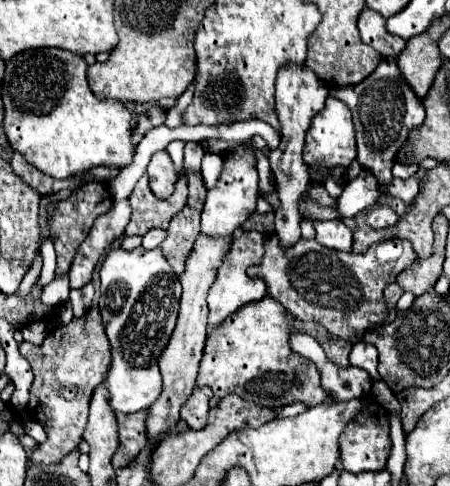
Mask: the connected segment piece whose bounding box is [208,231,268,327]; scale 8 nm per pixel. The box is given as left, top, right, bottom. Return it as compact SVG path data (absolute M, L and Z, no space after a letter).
M258 231L236 233L236 237L232 241L232 249L226 255L222 267L218 269L218 277L216 277L214 285L210 287L210 293L208 293L208 307L210 307L210 321L208 323L210 323L210 327L224 321L228 315L232 315L242 305L252 303L252 301L260 301L262 297L266 297L268 289L266 289L264 279L262 277L248 277L248 267L258 265L262 261L264 241L266 241L266 235L258 233Z

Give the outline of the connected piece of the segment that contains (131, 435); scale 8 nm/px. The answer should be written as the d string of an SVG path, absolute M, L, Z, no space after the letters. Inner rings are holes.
M146 411L144 413L134 413L134 415L124 415L116 413L118 419L118 439L120 447L116 449L112 457L114 469L122 469L130 465L130 461L138 455L142 447L146 447Z

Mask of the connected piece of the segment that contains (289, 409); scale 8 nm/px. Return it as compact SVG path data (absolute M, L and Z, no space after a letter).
M293 403L279 409L276 419L298 415L306 411L307 407L303 403Z

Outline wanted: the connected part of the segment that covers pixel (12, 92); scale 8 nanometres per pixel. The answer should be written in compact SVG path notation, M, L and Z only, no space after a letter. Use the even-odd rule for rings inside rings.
M28 49L28 51L22 51L18 53L16 57L12 57L8 63L6 63L6 75L4 75L4 81L2 81L2 99L4 99L4 109L6 109L6 117L4 117L4 133L6 133L6 139L10 143L10 147L18 153L22 153L26 157L26 161L30 165L34 165L36 169L40 169L42 173L54 177L54 179L68 179L72 177L74 173L78 171L88 171L92 167L98 167L98 165L106 165L106 167L116 167L116 169L122 169L126 167L132 157L134 157L134 143L130 139L130 133L132 133L132 115L126 111L126 107L118 101L102 101L98 97L94 97L94 93L90 91L88 87L88 81L86 81L86 61L84 57L80 55L74 55L70 51L62 51L62 49Z

